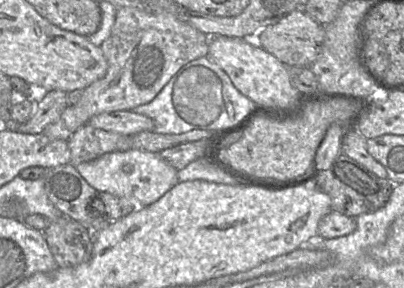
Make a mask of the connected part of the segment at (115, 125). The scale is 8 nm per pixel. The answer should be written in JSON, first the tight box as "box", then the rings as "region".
{"box":[88,111,154,135],"region":[[[133,111],[102,113],[90,118],[88,125],[123,135],[134,135],[143,131],[153,132],[154,129],[151,118]]]}

